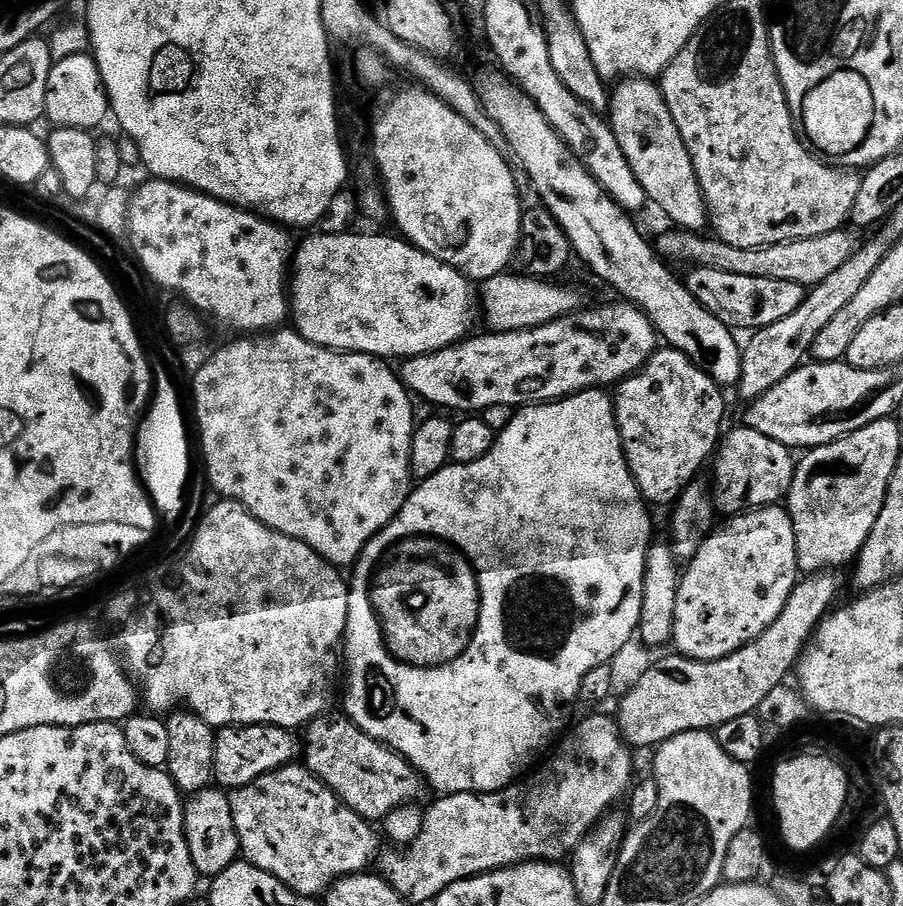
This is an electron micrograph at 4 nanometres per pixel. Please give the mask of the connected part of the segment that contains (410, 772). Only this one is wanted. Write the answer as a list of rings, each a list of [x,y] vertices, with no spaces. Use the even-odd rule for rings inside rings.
[[[347,718],[333,724],[324,723],[328,722],[307,729],[308,737],[302,740],[302,760],[304,756],[311,775],[325,784],[347,808],[369,822],[383,822],[395,808],[419,801],[424,791],[421,777],[403,756],[370,738]]]

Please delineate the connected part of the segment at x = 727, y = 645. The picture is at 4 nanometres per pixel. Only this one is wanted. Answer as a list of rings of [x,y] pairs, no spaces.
[[[757,507],[729,520],[732,521],[725,528],[717,527],[700,543],[695,556],[687,561],[688,569],[683,569],[676,591],[672,644],[686,659],[692,660],[688,662],[725,660],[758,640],[773,627],[798,583],[796,539],[787,507]]]

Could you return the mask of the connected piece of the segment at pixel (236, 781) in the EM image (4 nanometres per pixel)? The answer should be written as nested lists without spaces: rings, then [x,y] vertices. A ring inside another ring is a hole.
[[[225,728],[216,737],[216,778],[215,783],[224,790],[245,788],[263,776],[270,776],[281,771],[283,764],[288,764],[298,756],[298,740],[286,728]]]

